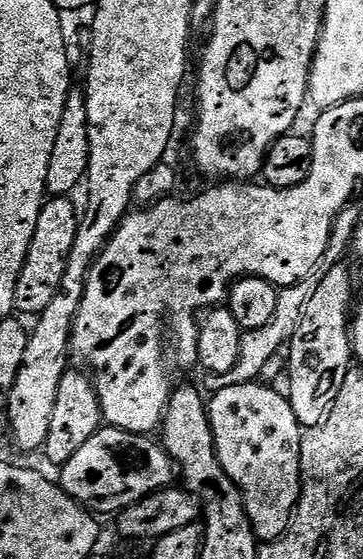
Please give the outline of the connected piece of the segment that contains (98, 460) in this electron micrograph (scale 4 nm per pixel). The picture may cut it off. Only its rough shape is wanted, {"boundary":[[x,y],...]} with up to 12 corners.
{"boundary":[[107,425],[60,468],[66,495],[113,515],[170,486],[154,438]]}

